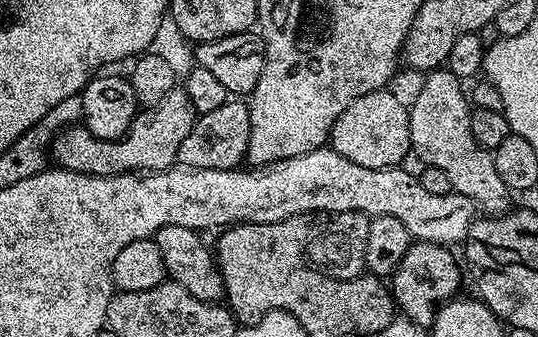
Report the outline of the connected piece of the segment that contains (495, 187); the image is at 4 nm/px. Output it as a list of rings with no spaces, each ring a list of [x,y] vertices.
[[[446,69],[428,71],[422,79],[423,84],[415,100],[409,103],[409,137],[414,158],[419,158],[420,164],[442,169],[449,176],[449,185],[454,194],[469,197],[480,208],[487,207],[486,212],[490,216],[506,215],[512,206],[513,195],[508,191],[505,181],[497,177],[494,154],[473,141],[473,107],[464,80]]]

